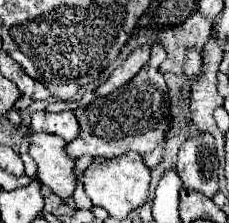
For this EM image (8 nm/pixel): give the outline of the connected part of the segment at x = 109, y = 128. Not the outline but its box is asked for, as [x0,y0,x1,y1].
[66,46,170,170]

